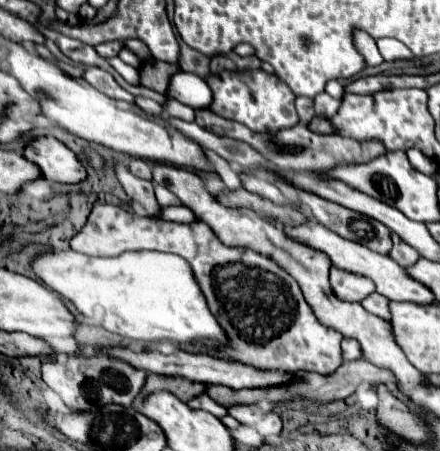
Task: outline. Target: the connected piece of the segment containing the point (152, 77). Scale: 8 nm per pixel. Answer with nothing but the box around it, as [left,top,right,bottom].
[140,59,178,93]

